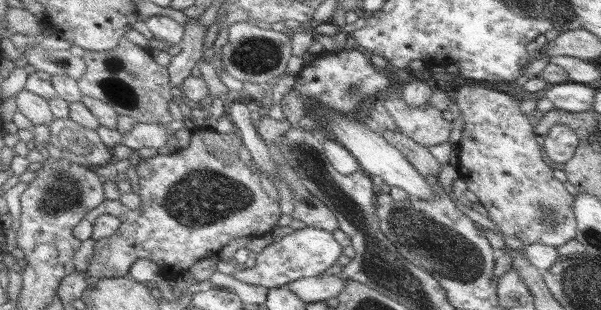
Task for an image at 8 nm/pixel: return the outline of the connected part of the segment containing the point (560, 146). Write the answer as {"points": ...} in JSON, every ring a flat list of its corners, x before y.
{"points":[[561,123,553,126,542,144,544,157,552,164,562,164,570,160,579,145,574,131]]}

